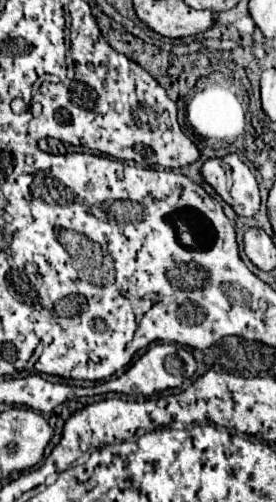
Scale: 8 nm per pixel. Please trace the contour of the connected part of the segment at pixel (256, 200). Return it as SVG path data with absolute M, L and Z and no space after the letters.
M236 156L206 160L200 169L202 180L234 208L238 216L254 216L260 208L260 190L250 168Z

